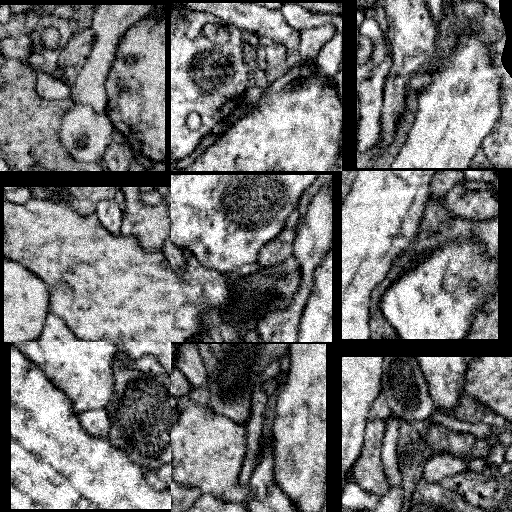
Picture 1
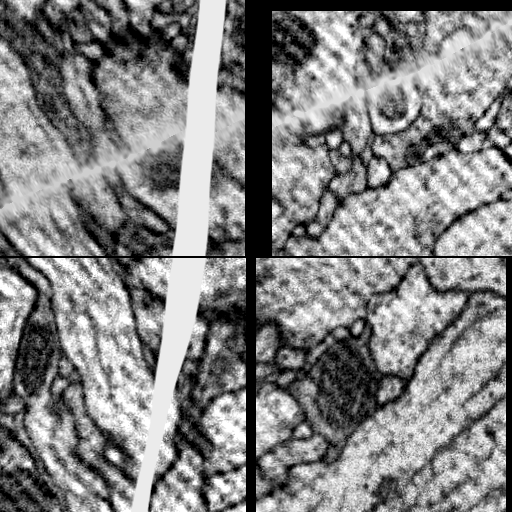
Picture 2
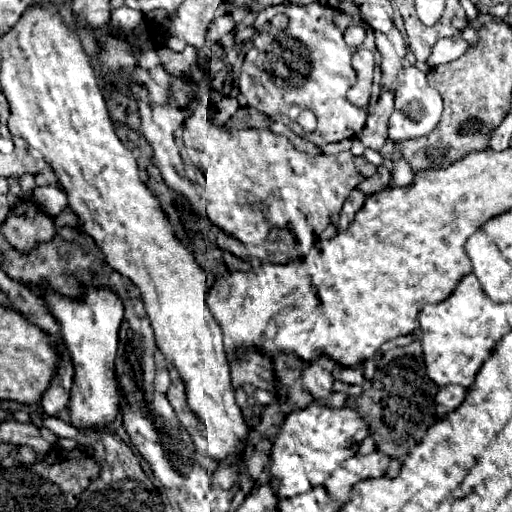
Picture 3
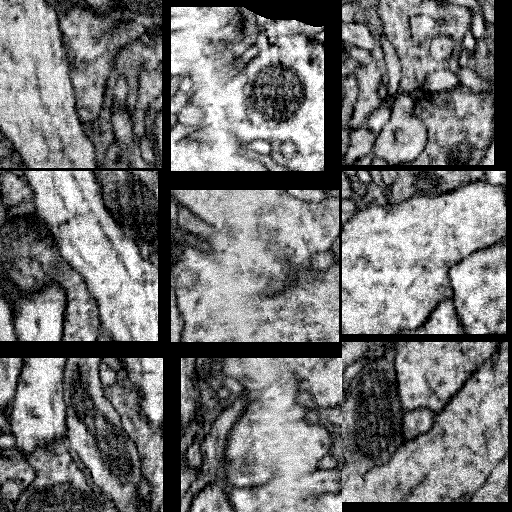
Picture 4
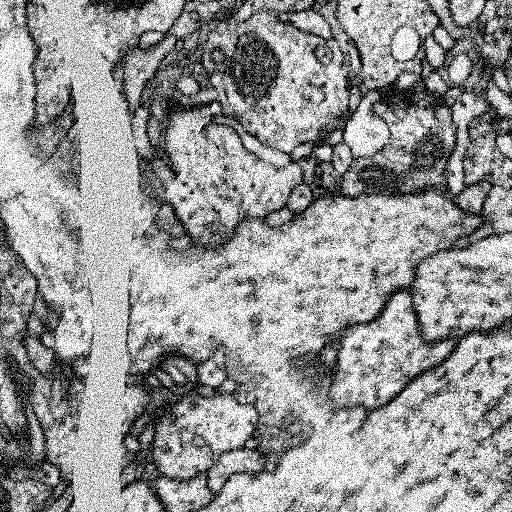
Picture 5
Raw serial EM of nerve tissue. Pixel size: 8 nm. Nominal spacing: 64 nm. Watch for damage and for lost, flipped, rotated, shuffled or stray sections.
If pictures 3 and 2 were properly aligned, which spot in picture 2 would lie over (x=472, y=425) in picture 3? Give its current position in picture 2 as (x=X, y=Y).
(x=404, y=417)

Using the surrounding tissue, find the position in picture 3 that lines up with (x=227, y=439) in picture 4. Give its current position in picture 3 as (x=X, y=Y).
(x=264, y=454)

